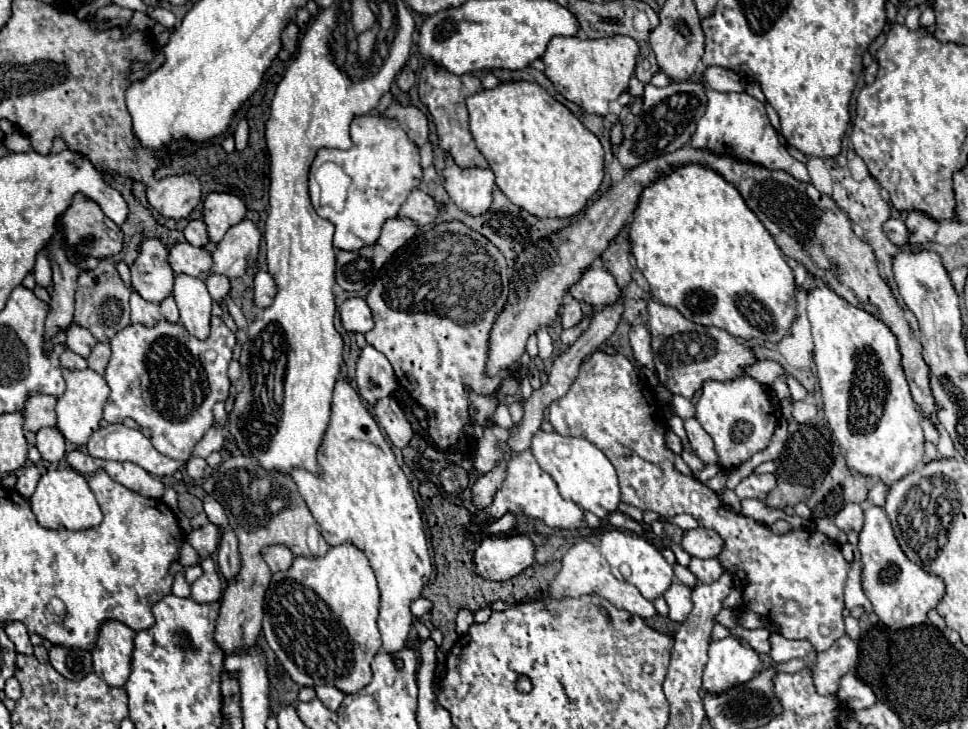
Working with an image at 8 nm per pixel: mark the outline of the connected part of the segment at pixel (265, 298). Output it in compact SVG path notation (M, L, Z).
M259 270L255 274L255 280L253 280L253 304L257 308L267 308L271 302L273 302L273 296L275 296L275 282L271 278L269 272L263 272Z

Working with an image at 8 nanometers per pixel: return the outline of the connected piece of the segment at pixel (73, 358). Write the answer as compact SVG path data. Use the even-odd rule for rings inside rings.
M65 350L63 356L61 356L61 366L65 370L85 370L87 368L87 360L81 358L79 354L71 352L71 350Z

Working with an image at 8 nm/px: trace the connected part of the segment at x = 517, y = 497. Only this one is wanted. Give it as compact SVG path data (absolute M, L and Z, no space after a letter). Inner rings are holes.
M527 450L523 454L517 454L517 456L511 456L507 478L505 478L501 490L495 494L493 504L485 508L485 522L489 518L497 520L507 512L513 512L515 516L527 514L531 518L537 518L537 520L545 522L551 528L561 528L561 530L577 530L577 528L583 528L587 524L583 508L579 508L577 504L561 498L555 480L539 468L531 450Z

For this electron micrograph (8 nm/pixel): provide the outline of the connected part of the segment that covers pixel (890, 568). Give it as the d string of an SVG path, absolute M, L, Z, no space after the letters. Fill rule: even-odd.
M869 506L865 510L865 526L859 534L857 546L863 562L863 592L871 600L873 612L881 618L881 622L895 630L923 624L927 620L927 612L943 598L945 586L941 578L923 572L903 554L885 508Z

